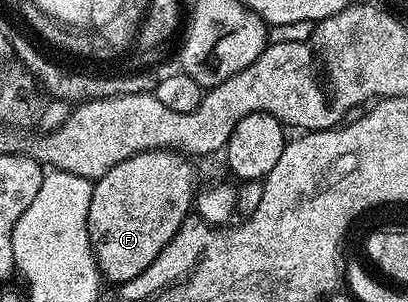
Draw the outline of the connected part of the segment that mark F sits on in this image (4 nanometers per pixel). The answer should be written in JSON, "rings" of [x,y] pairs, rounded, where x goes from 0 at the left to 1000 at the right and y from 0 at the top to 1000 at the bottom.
{"rings":[[[363,497],[314,520],[228,603],[223,689],[213,689],[218,818],[228,825],[228,858],[260,937],[294,940],[331,927],[331,914],[370,881],[456,722],[466,719],[483,616],[478,563],[461,533],[471,536],[436,500]]]}

